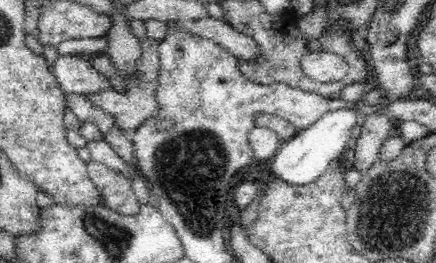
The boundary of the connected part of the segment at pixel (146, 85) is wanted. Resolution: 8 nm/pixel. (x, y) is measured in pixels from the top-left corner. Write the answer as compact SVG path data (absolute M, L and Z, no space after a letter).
M148 35L144 39L140 39L140 47L142 47L142 59L136 67L136 77L130 81L124 77L126 81L126 93L112 89L100 91L96 95L84 95L86 99L90 99L94 103L94 107L102 107L102 111L114 115L116 119L116 127L122 131L128 129L138 129L146 119L150 119L152 115L158 113L158 101L156 101L156 87L158 87L158 77L160 77L160 41L150 39Z

